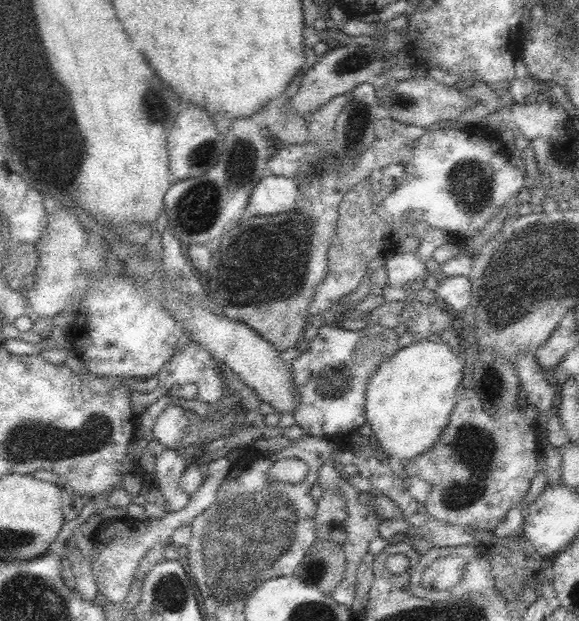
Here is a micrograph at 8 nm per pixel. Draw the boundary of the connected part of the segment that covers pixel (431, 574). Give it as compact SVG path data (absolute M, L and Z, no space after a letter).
M458 556L434 560L422 574L422 583L431 592L447 592L456 587L466 575L466 562Z

